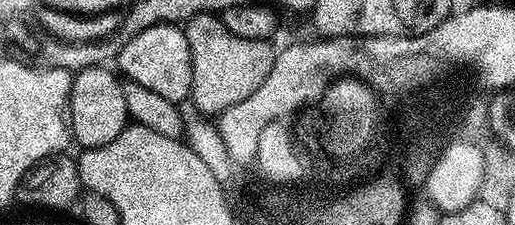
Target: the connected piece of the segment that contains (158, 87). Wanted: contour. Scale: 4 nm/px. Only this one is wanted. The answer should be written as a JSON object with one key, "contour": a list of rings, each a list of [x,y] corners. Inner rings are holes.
{"contour":[[[180,25],[152,26],[147,28],[147,32],[139,32],[135,40],[131,40],[118,52],[115,66],[129,82],[143,85],[148,91],[154,91],[166,100],[181,104],[184,98],[186,101],[193,93],[191,48]]]}

